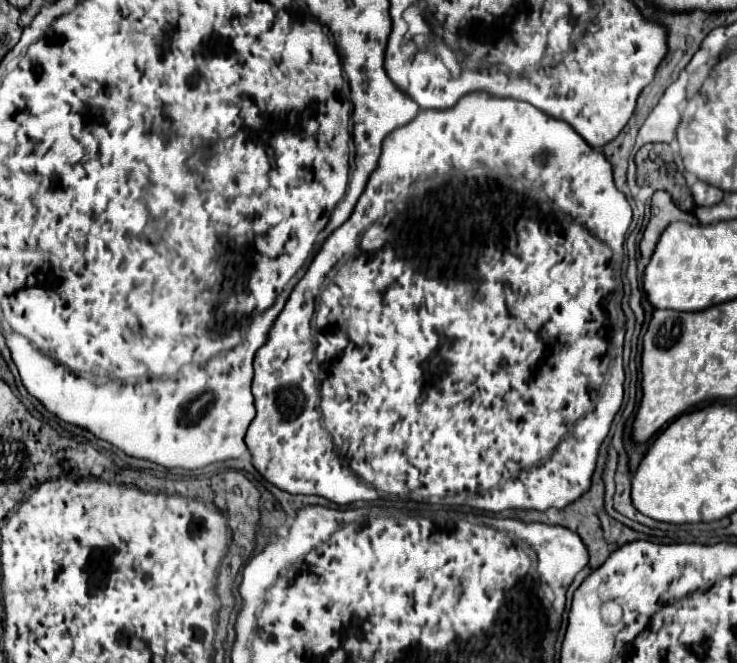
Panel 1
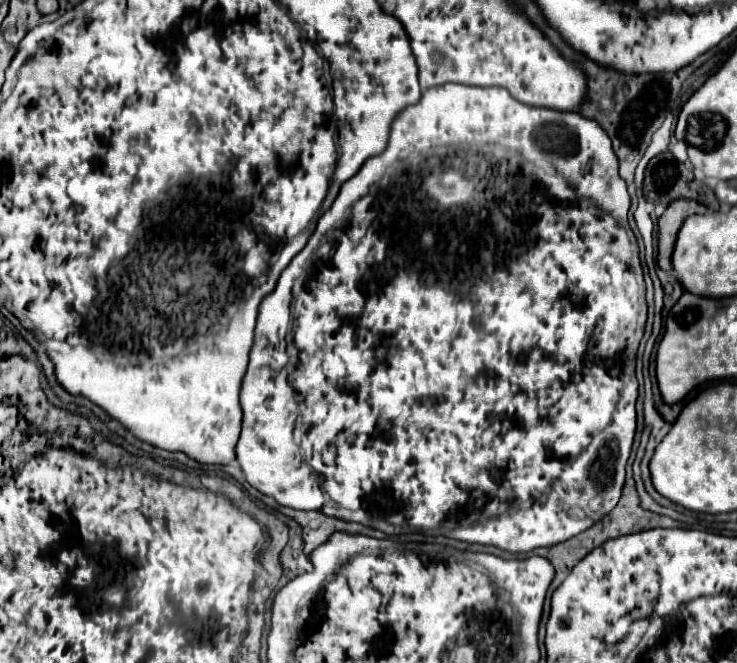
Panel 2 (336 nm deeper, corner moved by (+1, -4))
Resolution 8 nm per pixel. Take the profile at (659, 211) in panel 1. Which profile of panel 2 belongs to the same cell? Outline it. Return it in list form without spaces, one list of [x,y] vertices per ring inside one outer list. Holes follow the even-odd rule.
[[[677,199],[673,201],[665,213],[659,217],[659,253],[657,263],[663,271],[671,271],[671,255],[677,241],[677,233],[683,225],[683,221],[693,213],[705,213],[707,207],[693,201],[693,199]]]

